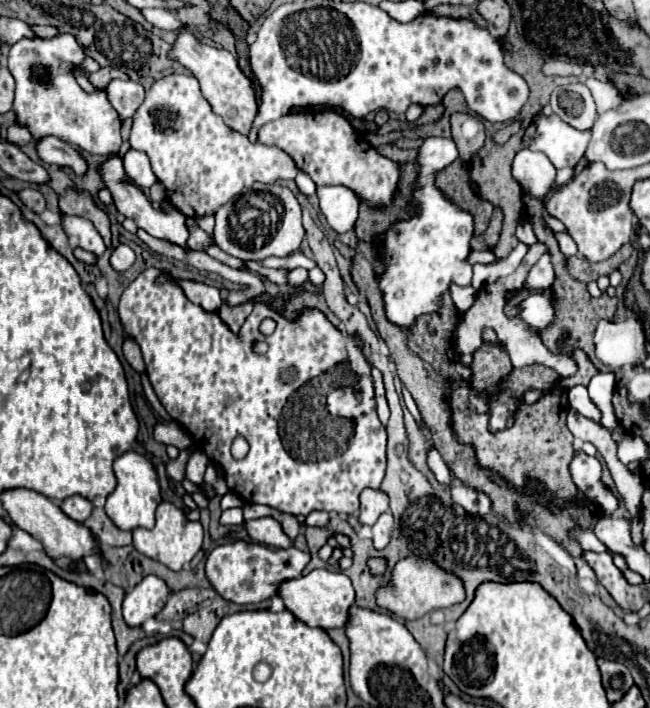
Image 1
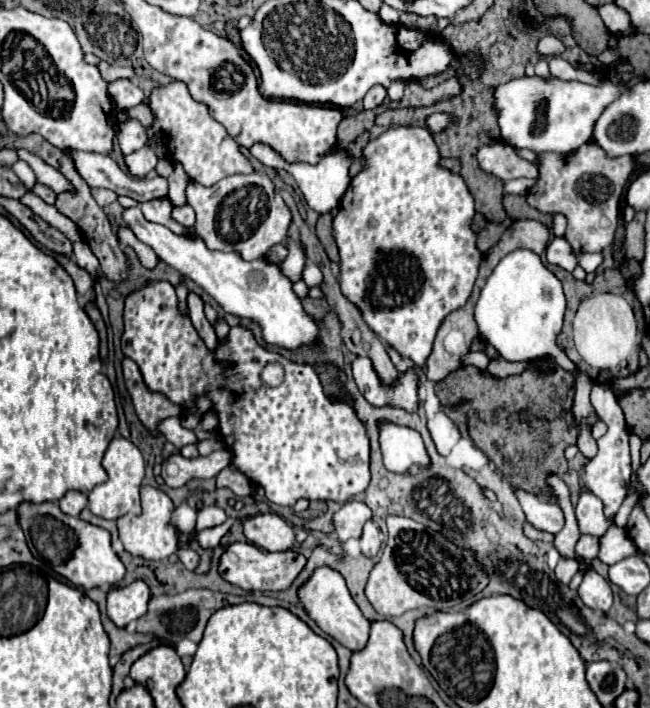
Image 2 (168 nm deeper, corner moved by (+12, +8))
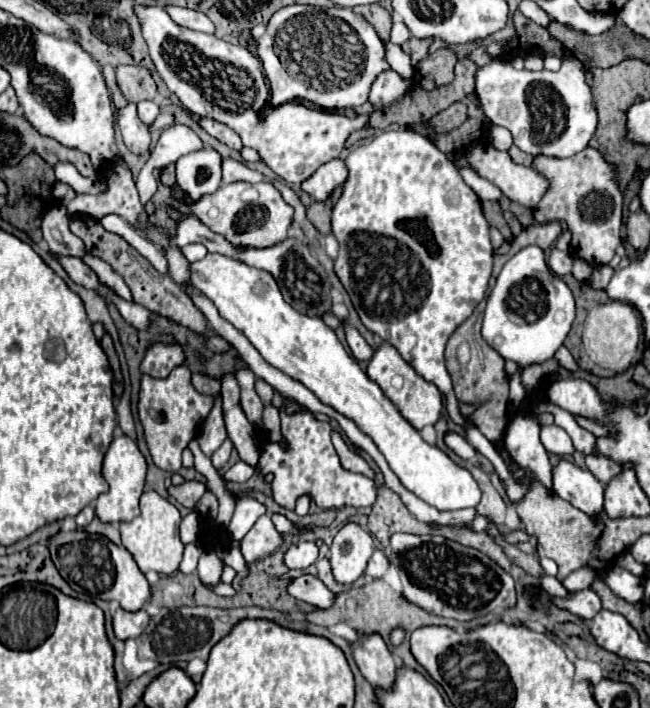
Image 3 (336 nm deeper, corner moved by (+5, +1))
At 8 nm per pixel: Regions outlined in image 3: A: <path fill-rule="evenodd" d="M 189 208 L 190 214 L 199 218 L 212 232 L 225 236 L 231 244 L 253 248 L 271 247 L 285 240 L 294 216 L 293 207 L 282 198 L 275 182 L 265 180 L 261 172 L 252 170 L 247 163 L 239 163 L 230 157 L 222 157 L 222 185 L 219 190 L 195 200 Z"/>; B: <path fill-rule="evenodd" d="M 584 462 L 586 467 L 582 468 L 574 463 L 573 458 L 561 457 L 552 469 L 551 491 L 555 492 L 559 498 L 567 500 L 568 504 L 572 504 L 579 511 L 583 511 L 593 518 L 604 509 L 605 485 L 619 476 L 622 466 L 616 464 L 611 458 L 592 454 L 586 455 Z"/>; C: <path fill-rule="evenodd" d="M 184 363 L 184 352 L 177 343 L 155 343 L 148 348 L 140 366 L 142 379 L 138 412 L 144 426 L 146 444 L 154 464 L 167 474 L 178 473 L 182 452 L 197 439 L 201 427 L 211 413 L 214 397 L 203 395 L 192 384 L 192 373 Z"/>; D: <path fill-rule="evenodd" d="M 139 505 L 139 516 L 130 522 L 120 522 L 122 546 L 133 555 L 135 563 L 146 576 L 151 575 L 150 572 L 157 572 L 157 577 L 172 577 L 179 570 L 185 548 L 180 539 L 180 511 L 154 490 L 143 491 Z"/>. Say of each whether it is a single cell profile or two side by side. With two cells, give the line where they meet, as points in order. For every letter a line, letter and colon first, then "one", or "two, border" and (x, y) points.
A: two, border (264, 180), (258, 182), (240, 180), (222, 183)
B: two, border (585, 468), (594, 476), (604, 485)
C: two, border (181, 365), (176, 366), (165, 377), (155, 378), (152, 375), (143, 374)
D: one

